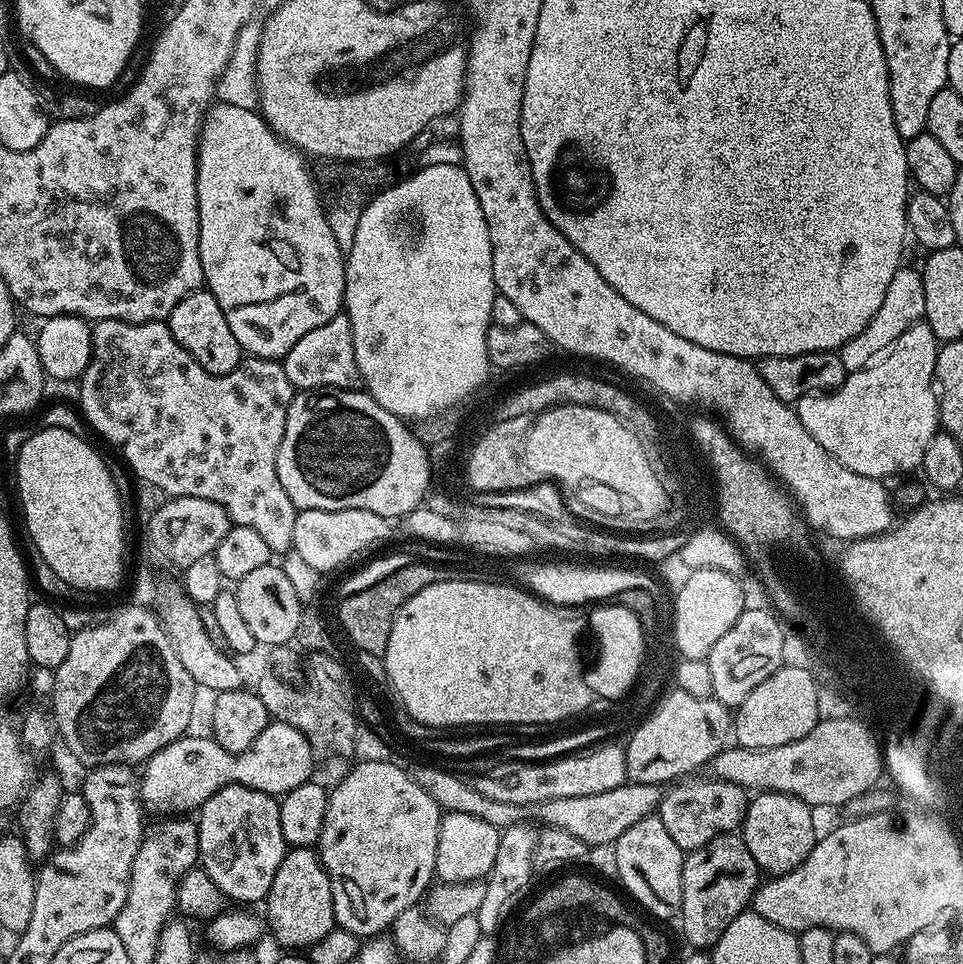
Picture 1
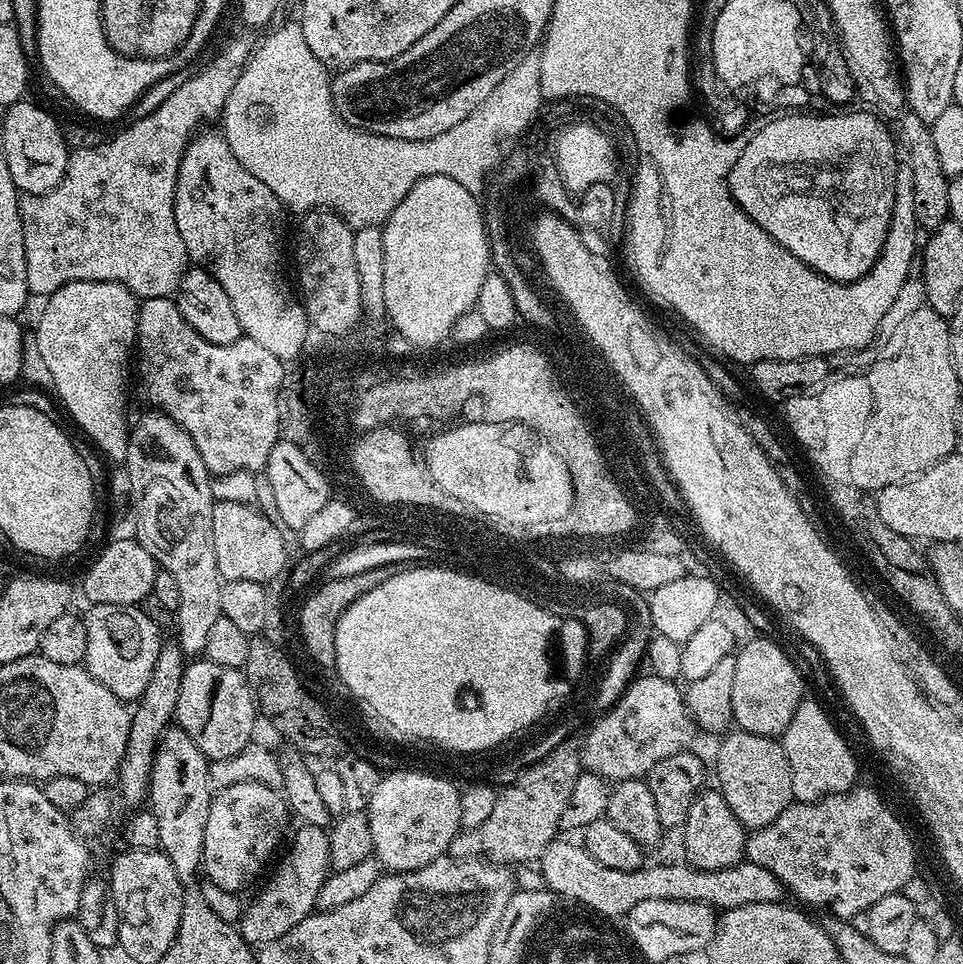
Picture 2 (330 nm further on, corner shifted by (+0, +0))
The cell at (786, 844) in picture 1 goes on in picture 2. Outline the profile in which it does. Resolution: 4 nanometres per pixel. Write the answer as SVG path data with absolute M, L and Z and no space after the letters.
M739 730L729 731L724 738L716 752L718 791L745 829L770 826L770 822L774 822L774 818L793 803L790 762L784 753L783 743L771 736Z

